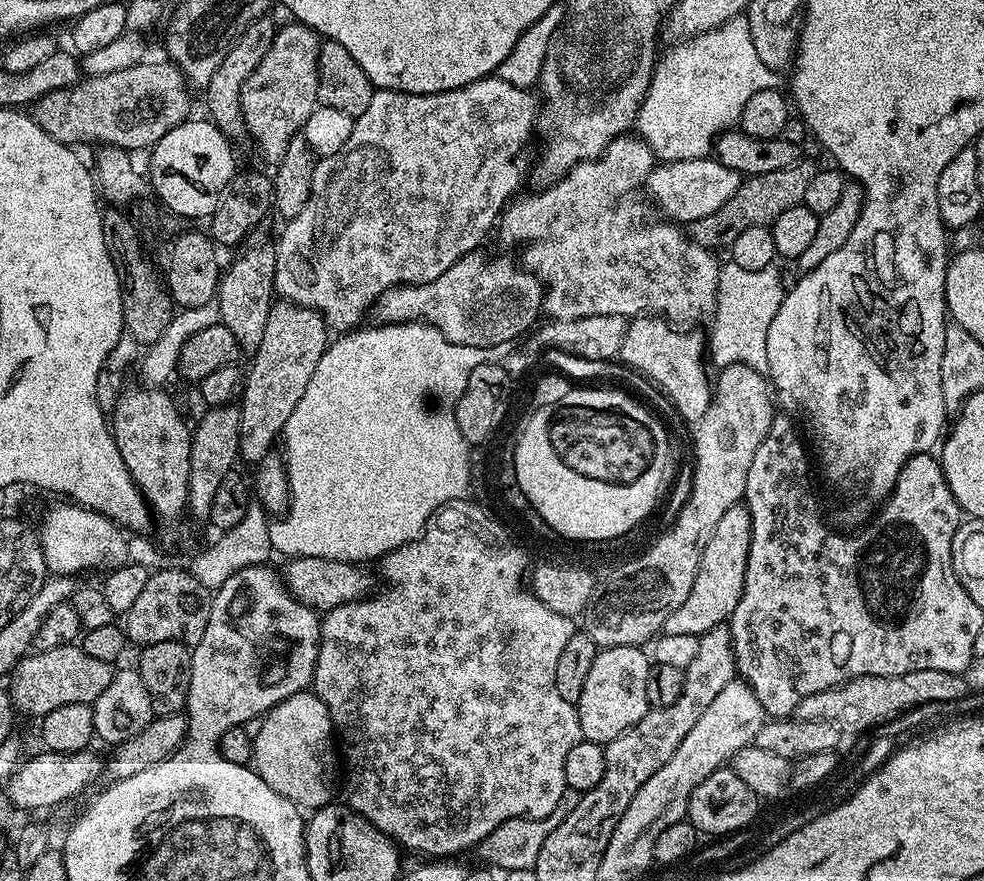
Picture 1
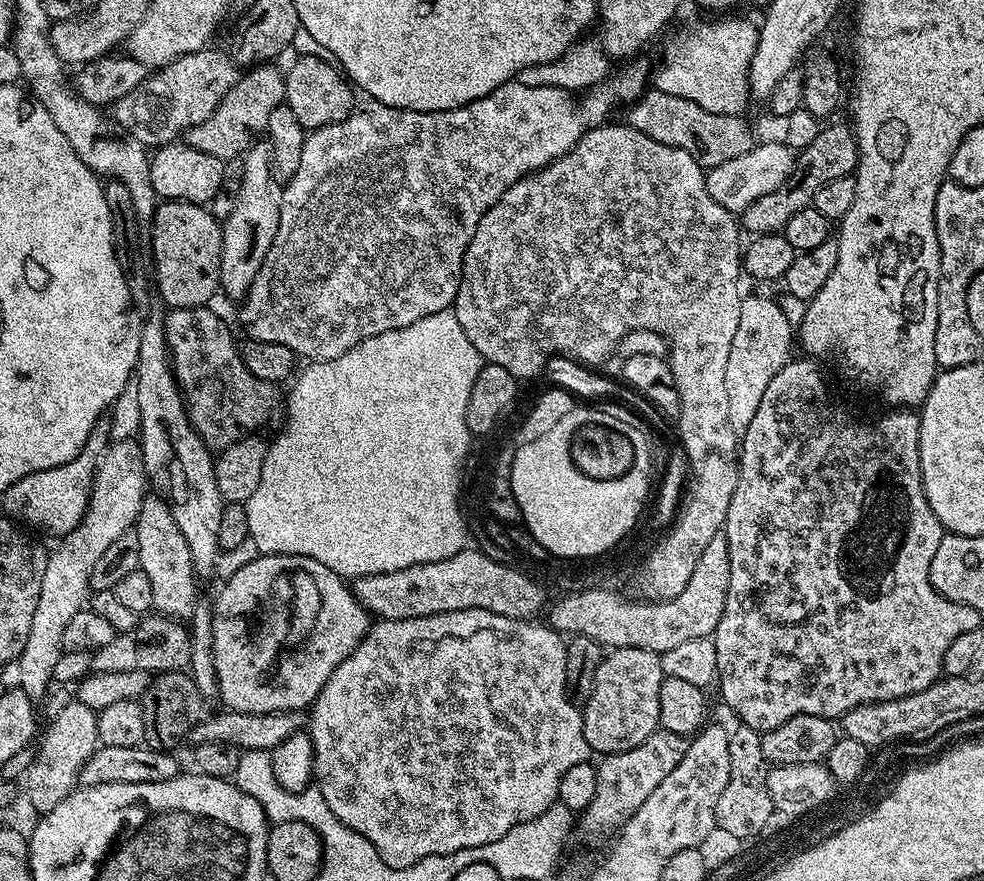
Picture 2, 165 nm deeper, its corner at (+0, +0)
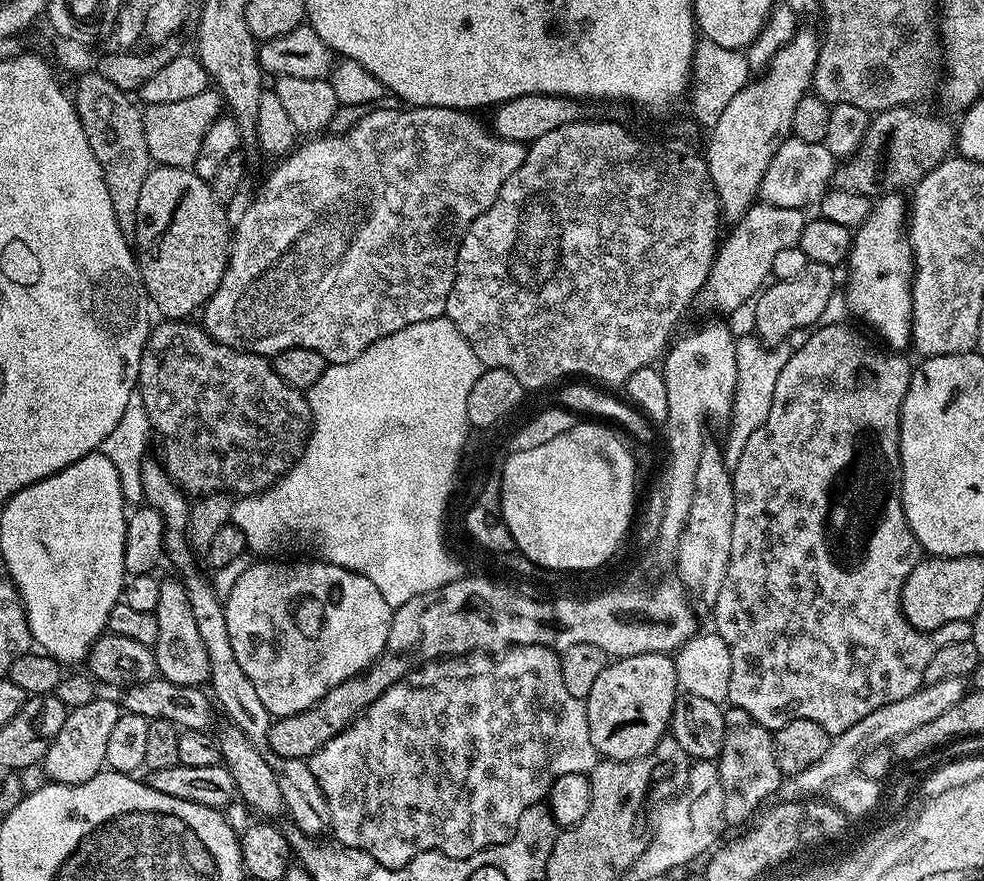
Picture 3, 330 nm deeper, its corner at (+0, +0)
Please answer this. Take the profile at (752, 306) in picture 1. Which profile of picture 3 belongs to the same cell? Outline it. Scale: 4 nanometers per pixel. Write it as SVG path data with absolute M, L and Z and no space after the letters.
M742 336L737 339L735 362L738 376L735 396L732 399L732 412L728 419L730 428L726 436L726 444L722 446L724 464L729 471L737 468L747 439L754 434L754 430L758 430L758 427L762 426L766 415L770 414L774 385L785 361L783 355L780 356L776 352L779 351L766 347L757 337L743 338Z

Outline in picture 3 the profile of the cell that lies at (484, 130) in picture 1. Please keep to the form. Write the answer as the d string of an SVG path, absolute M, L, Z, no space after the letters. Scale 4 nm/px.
M376 106L368 112L353 128L348 128L345 132L340 132L337 136L328 136L329 134L320 134L315 138L308 138L304 145L293 147L287 156L279 161L280 164L268 177L264 180L264 189L257 194L252 200L252 205L245 210L240 216L240 221L235 221L234 235L230 240L230 255L228 258L228 269L222 274L222 282L218 286L218 290L214 290L214 294L208 303L202 309L202 327L205 332L209 332L214 339L222 342L231 348L237 348L243 352L253 352L259 356L267 356L269 358L278 352L285 352L291 348L309 348L310 350L318 350L318 354L322 354L328 359L329 364L345 364L354 358L358 358L358 354L362 354L374 342L378 342L382 338L386 338L390 334L394 334L398 330L402 330L406 326L414 326L414 322L426 322L433 320L439 316L444 316L446 310L446 298L452 289L454 282L454 274L456 273L456 259L458 258L458 250L462 238L466 234L468 227L474 222L474 218L478 218L478 214L482 214L492 205L494 198L498 198L498 190L502 190L502 186L506 182L506 178L510 178L510 174L514 174L514 170L518 170L518 166L522 166L525 145L518 142L512 142L506 138L496 135L487 123L484 124L479 120L479 115L473 114L471 111L462 108L417 108L415 106L396 106L400 108L380 108L384 106Z

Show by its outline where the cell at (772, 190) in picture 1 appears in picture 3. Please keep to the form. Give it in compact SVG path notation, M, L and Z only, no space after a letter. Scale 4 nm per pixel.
M905 106L875 113L857 151L833 172L831 187L854 190L854 194L869 198L900 194L949 159L951 152L948 151L953 151L957 129L953 125L951 128L940 116L927 116L916 110Z

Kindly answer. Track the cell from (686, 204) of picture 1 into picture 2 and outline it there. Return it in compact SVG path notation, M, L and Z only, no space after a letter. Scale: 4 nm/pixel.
M760 142L746 154L738 154L738 158L730 158L730 162L722 162L707 169L708 193L710 198L714 198L714 202L718 202L718 206L730 213L739 214L746 210L746 206L750 206L750 202L758 202L758 198L770 194L770 190L778 190L778 186L782 186L782 182L790 178L795 164L793 149L787 148L783 142Z

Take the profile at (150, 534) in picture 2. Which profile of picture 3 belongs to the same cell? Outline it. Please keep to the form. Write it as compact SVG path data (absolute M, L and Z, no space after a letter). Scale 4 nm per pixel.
M179 579L160 580L155 614L158 618L158 642L154 646L157 673L163 679L178 682L178 686L198 688L207 685L210 658L206 654L206 645L198 634L198 625L190 610L190 598L186 598L186 590Z

